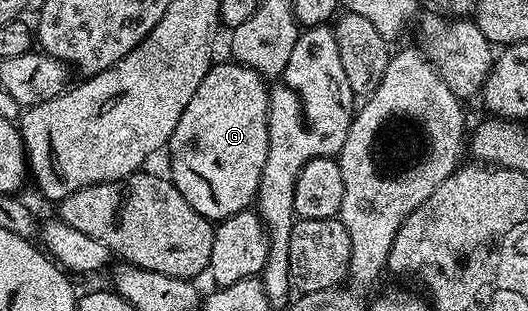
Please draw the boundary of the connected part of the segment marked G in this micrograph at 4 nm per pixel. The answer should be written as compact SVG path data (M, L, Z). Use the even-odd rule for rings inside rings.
M228 63L210 67L167 145L167 152L173 155L168 172L173 185L196 212L214 222L244 212L256 201L269 145L270 89L266 77L242 64Z

